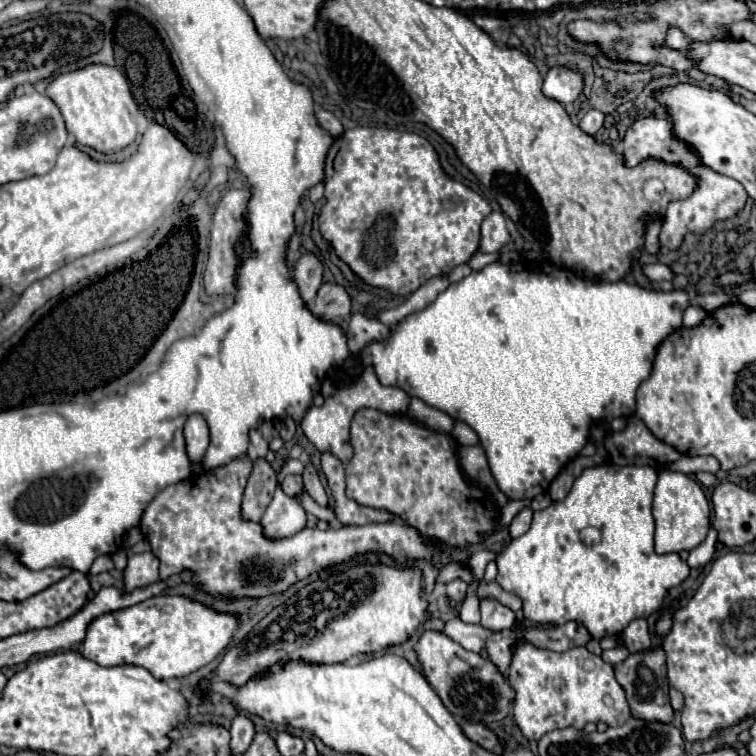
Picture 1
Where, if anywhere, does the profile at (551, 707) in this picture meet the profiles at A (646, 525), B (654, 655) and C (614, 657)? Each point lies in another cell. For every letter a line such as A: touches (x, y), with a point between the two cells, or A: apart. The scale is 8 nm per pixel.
A: touches (592, 653)
B: touches (623, 690)
C: touches (605, 661)

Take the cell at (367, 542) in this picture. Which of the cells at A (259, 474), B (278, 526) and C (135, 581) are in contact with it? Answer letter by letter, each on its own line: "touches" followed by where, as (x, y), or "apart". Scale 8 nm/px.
A: touches (242, 498)
B: touches (280, 537)
C: touches (158, 563)

